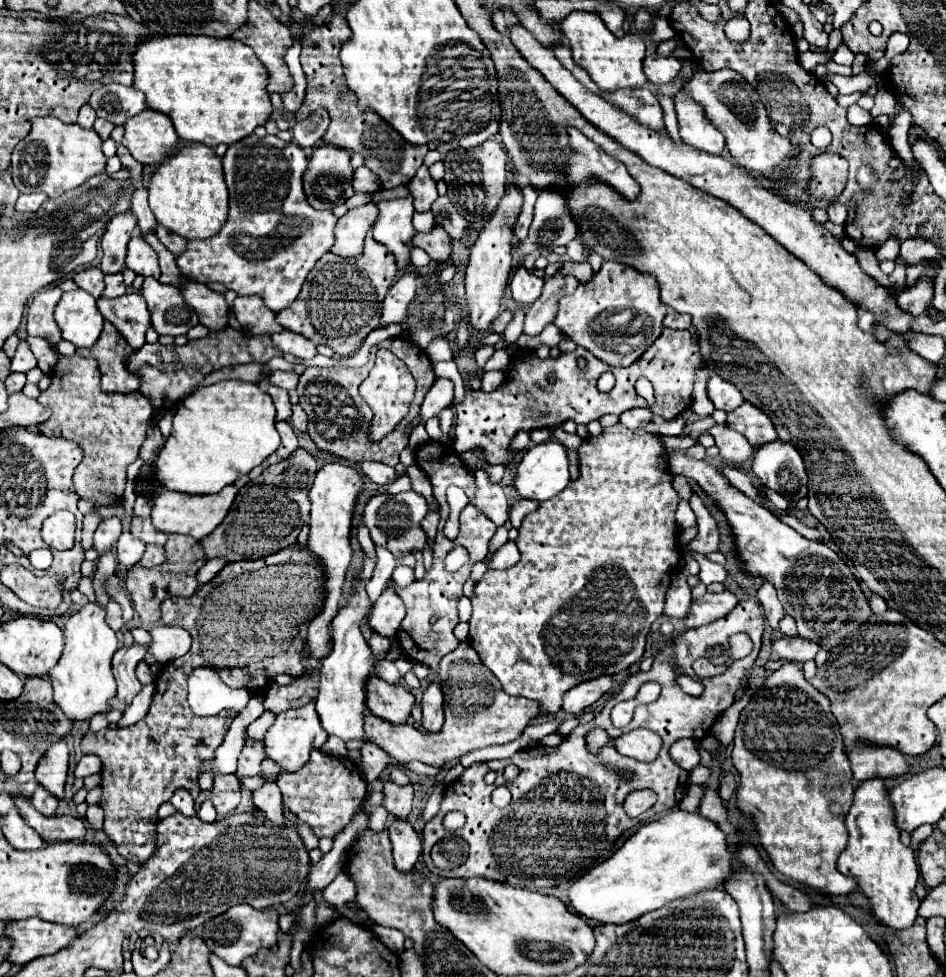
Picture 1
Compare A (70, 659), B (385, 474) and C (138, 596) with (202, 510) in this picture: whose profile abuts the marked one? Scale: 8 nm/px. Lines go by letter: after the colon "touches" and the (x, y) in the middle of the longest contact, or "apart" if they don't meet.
A: apart
B: apart
C: touches (185, 534)

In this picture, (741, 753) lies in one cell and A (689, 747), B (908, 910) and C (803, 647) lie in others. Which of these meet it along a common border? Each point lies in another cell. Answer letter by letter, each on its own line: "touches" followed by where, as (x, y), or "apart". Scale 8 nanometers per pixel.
A: apart
B: touches (846, 845)
C: touches (792, 662)

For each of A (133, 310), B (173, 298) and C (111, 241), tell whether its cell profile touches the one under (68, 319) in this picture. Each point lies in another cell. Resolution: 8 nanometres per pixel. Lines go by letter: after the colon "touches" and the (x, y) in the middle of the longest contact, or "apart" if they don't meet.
A: touches (99, 310)
B: apart
C: apart

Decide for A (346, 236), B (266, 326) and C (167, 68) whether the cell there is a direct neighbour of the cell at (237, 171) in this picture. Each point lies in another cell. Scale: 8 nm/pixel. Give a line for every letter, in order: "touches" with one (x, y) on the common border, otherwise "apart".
A: touches (333, 235)
B: touches (262, 301)
C: touches (241, 139)

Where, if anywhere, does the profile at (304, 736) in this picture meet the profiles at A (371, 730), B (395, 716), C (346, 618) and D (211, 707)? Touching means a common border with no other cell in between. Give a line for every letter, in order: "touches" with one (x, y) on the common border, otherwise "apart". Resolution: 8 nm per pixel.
A: apart
B: apart
C: touches (319, 718)
D: apart

